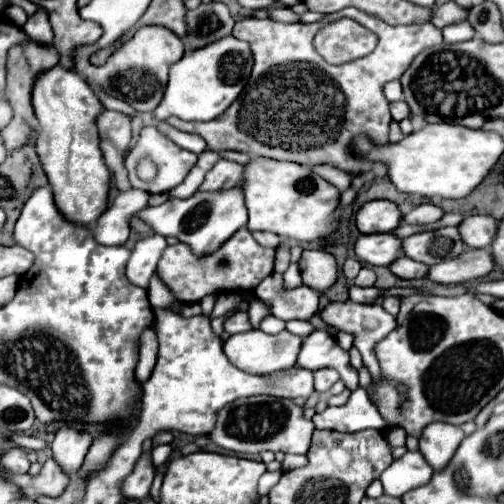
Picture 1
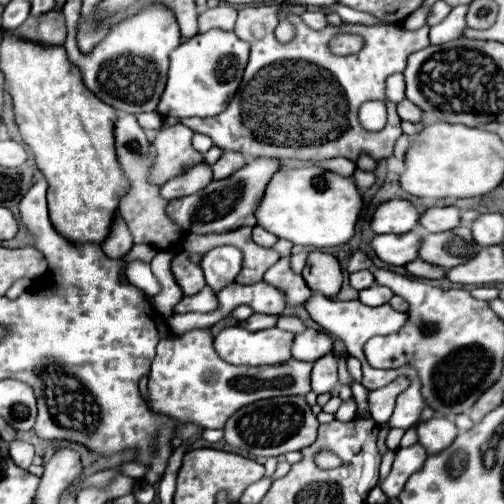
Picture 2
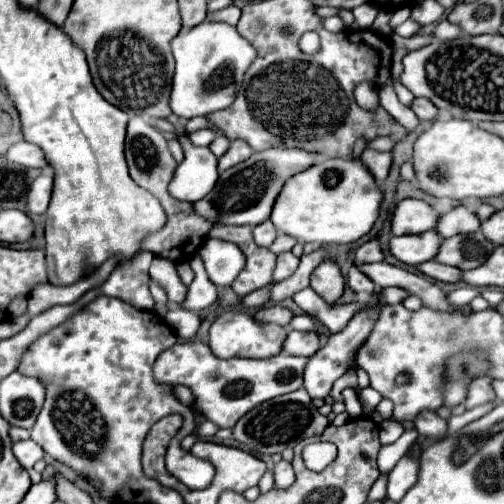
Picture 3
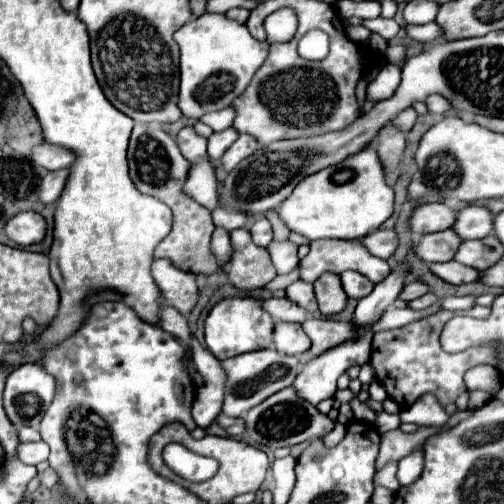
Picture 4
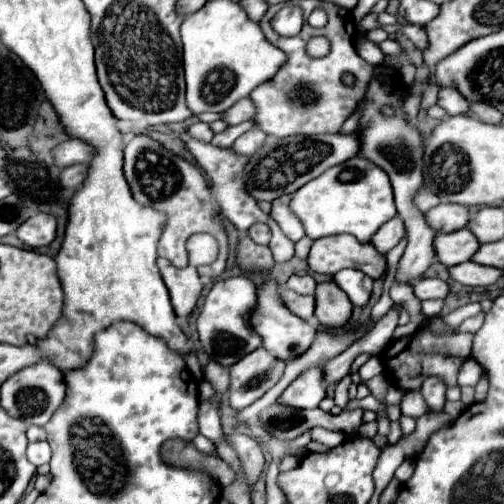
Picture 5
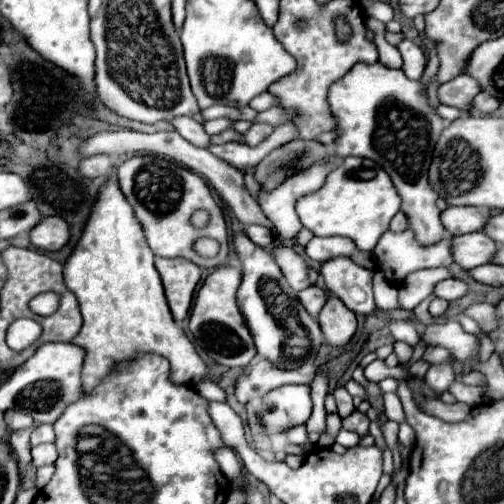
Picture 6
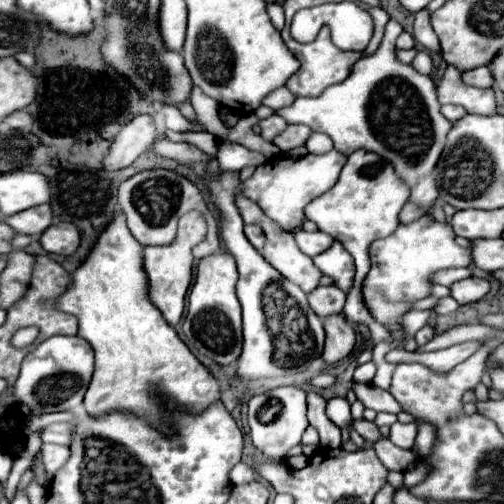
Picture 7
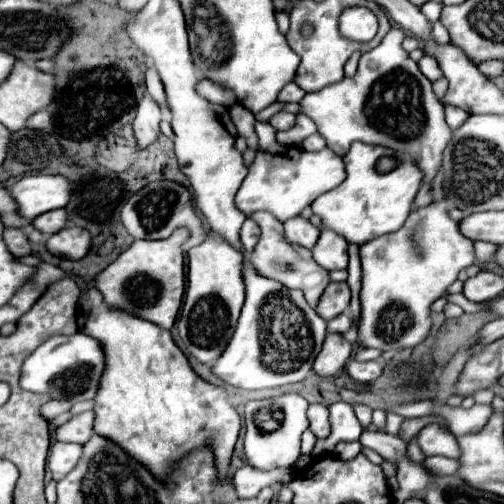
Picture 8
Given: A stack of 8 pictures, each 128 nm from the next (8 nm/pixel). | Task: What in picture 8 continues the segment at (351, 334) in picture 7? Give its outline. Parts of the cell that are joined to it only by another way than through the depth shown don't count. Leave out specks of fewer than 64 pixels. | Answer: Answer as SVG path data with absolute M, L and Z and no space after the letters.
M328 334L320 354L314 360L314 372L324 378L332 378L344 370L346 360L352 354L352 344L340 334Z

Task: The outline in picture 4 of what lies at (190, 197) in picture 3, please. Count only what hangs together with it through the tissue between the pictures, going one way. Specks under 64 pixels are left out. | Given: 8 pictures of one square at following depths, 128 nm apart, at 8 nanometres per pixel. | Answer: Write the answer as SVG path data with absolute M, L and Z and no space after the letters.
M208 158L190 168L184 192L188 192L198 204L206 206L208 210L214 210L218 206L218 178L214 164Z

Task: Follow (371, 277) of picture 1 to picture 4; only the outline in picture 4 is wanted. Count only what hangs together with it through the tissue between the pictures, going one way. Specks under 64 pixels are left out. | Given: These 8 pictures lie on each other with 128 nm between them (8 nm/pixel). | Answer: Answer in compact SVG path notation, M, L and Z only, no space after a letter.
M342 272L340 278L342 278L342 286L344 286L344 292L348 294L348 298L360 300L360 298L368 296L374 288L374 284L358 272Z

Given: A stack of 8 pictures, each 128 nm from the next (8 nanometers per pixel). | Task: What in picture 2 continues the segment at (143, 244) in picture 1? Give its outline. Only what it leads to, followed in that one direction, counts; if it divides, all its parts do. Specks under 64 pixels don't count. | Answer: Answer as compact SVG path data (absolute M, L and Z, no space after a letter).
M130 264L128 266L128 280L136 288L146 292L148 296L156 296L160 292L160 284L158 284L156 276L152 274L150 264Z

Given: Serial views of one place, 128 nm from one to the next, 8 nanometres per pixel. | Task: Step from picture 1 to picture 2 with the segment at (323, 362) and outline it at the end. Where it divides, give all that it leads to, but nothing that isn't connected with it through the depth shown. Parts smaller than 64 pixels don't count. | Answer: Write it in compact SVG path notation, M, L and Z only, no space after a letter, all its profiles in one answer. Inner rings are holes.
M306 328L302 334L296 334L292 344L292 356L304 362L316 362L320 356L332 352L332 340L320 330ZM354 382L352 384L352 392L354 392L354 400L358 404L358 412L356 414L360 414L360 416L368 414L368 388L364 388L362 384Z

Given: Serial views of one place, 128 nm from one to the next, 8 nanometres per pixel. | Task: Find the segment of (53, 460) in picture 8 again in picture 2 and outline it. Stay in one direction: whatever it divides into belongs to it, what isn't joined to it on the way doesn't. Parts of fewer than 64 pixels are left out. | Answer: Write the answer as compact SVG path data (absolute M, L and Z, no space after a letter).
M14 440L10 444L10 456L16 462L16 466L28 468L34 460L34 446L28 442L22 442L22 440Z

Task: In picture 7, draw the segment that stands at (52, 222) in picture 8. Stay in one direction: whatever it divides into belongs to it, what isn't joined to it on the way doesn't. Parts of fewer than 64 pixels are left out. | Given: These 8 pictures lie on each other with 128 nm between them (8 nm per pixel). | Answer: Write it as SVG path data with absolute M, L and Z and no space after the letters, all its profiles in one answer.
M44 204L40 208L30 208L28 212L20 212L16 216L10 216L4 222L10 224L20 234L40 236L52 224L52 210L48 204Z

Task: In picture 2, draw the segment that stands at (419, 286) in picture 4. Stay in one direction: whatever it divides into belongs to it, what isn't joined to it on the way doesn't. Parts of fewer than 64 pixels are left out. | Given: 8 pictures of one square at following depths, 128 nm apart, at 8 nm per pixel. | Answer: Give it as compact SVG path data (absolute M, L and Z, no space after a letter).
M374 284L372 288L366 288L366 290L360 292L360 300L368 306L382 306L382 304L390 302L392 296L394 296L394 292L390 288L378 286L378 284Z

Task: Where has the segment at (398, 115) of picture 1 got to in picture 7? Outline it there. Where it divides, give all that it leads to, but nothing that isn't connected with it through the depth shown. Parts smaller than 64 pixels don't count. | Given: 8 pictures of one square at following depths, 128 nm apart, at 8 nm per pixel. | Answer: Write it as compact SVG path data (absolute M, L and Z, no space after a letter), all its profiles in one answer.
M480 66L480 68L464 72L464 82L478 88L490 88L494 84L494 76L488 66Z

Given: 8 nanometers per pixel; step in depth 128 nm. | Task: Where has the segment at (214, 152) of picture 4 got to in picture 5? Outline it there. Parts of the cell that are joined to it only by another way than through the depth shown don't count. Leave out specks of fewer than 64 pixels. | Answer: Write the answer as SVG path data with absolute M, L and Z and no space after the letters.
M248 120L248 122L238 124L238 126L230 126L230 128L226 128L224 132L216 134L216 136L212 138L212 144L220 146L220 148L230 148L238 136L242 136L244 132L248 132L248 130L250 130L250 128L254 128L254 126L256 126L256 122L254 122L254 120Z

